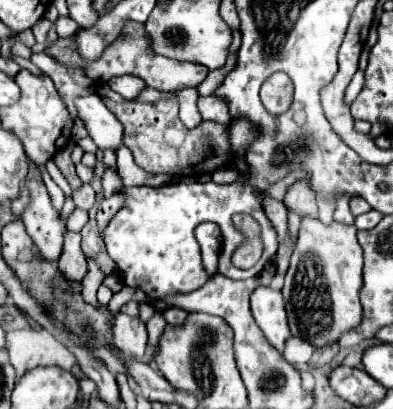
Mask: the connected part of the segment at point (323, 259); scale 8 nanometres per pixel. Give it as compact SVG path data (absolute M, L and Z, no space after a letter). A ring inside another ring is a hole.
M303 218L297 248L291 256L283 286L291 334L313 344L315 348L325 348L339 342L345 332L357 330L363 318L363 306L359 302L363 286L361 268L363 258L355 226L339 222L325 226L319 220Z

